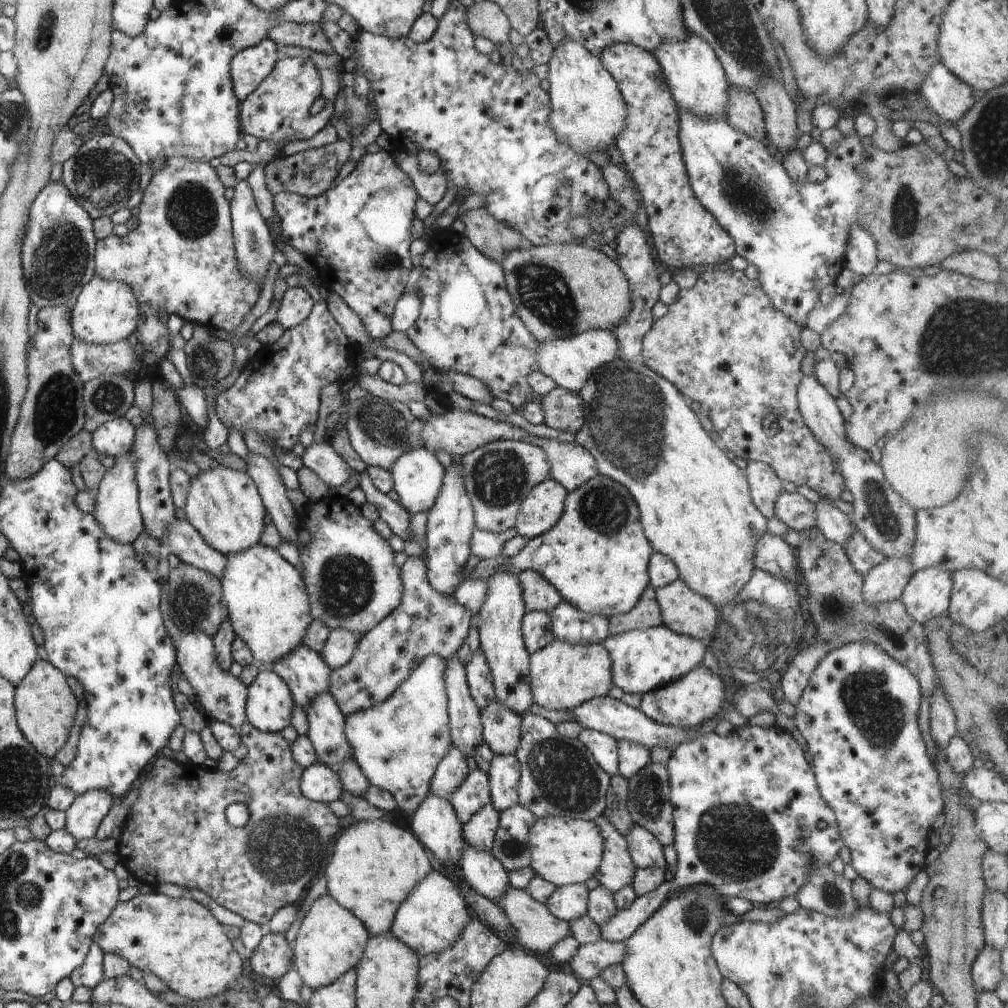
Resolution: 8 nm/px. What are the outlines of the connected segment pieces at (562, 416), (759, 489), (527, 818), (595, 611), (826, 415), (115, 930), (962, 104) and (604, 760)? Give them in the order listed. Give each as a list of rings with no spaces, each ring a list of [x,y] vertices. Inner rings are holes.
[[[556,387],[541,401],[544,424],[556,430],[576,434],[584,424],[583,400],[577,392]]]
[[[752,460],[747,462],[745,471],[754,506],[764,518],[774,517],[776,500],[783,491],[775,470],[763,462]]]
[[[518,803],[499,812],[498,830],[490,852],[507,872],[530,867],[528,832],[536,822],[534,814]]]
[[[599,474],[576,490],[568,492],[562,516],[550,530],[530,539],[512,558],[501,555],[498,558],[481,559],[478,564],[474,564],[475,569],[471,571],[476,572],[478,578],[487,580],[502,570],[513,572],[517,576],[525,570],[534,570],[558,590],[563,601],[569,602],[586,614],[605,616],[609,619],[614,614],[630,612],[638,604],[640,596],[649,585],[648,564],[652,553],[652,547],[640,522],[638,506],[634,504],[628,490],[611,478]]]
[[[803,375],[797,388],[798,408],[804,424],[810,428],[814,438],[828,450],[836,462],[844,488],[845,497],[852,504],[849,518],[856,530],[862,532],[866,542],[882,552],[886,558],[909,556],[916,540],[915,509],[888,484],[883,470],[870,458],[869,452],[855,448],[850,444],[846,433],[846,421],[842,418],[832,394],[814,378],[814,375]]]
[[[153,891],[135,896],[132,900],[120,901],[107,921],[96,930],[95,941],[104,953],[126,959],[140,972],[150,972],[160,978],[172,992],[188,1000],[199,1001],[222,994],[242,976],[244,962],[226,934],[226,926],[196,900],[171,898]]]
[[[940,62],[922,81],[919,94],[930,110],[936,112],[942,120],[950,121],[955,125],[974,106],[972,91],[971,86],[956,78]]]
[[[583,727],[578,739],[593,754],[595,764],[598,764],[609,777],[619,773],[619,752],[615,738]]]

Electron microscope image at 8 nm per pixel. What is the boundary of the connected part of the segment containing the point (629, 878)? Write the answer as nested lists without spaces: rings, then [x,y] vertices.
[[[605,815],[598,816],[593,821],[600,828],[604,840],[602,862],[595,878],[600,886],[615,893],[633,883],[636,866],[630,856],[625,836],[606,820]]]

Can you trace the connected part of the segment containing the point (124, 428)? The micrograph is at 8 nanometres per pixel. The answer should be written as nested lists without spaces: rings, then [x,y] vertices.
[[[124,417],[107,421],[92,433],[93,449],[99,455],[120,457],[131,450],[136,430]]]

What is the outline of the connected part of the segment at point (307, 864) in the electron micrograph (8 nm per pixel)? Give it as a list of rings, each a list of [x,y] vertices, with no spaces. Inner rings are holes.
[[[246,721],[240,728],[239,734],[241,743],[248,748],[248,754],[246,754],[246,757],[241,762],[238,762],[238,766],[232,772],[224,773],[219,770],[205,769],[202,765],[193,765],[191,762],[183,765],[174,758],[167,758],[162,754],[158,755],[154,769],[145,778],[144,783],[139,785],[140,796],[131,806],[132,814],[130,822],[126,820],[122,824],[121,836],[117,840],[118,850],[116,854],[119,855],[121,864],[140,883],[147,884],[153,890],[157,890],[160,884],[166,884],[168,882],[183,886],[185,889],[194,890],[196,888],[196,890],[204,892],[204,894],[215,900],[220,906],[224,906],[226,910],[230,910],[230,912],[242,916],[244,920],[256,922],[258,926],[265,928],[267,922],[276,914],[277,910],[280,910],[284,906],[301,903],[309,886],[322,875],[325,866],[328,865],[330,854],[334,852],[334,838],[341,832],[342,828],[340,823],[338,823],[338,817],[328,808],[327,804],[312,801],[302,794],[300,790],[300,778],[303,772],[302,766],[294,761],[290,743],[284,740],[280,733],[268,733],[257,730]],[[234,802],[242,802],[248,808],[250,818],[247,825],[243,827],[233,827],[226,823],[224,811]]]

